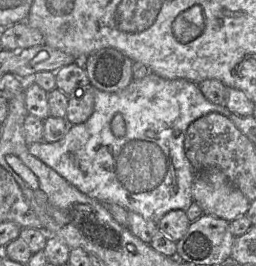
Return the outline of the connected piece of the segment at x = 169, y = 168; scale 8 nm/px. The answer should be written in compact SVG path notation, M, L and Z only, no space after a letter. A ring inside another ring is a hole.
M152 72L141 79L133 79L121 91L106 92L93 87L93 93L94 111L88 120L70 125L59 141L29 144L29 153L89 197L103 204L121 205L157 224L171 210L186 210L194 201L192 184L195 176L184 150L186 130L193 121L211 112L228 117L229 109L209 101L190 80L166 79Z

